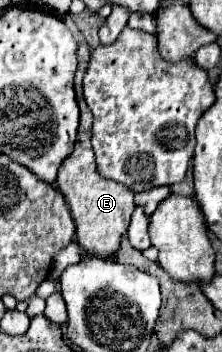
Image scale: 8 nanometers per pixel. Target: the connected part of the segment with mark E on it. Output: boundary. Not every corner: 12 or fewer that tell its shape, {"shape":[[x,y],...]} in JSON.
{"shape":[[78,47],[74,89],[80,127],[58,187],[76,241],[96,257],[116,255],[134,195],[98,173],[92,111],[82,95],[90,63]]}

